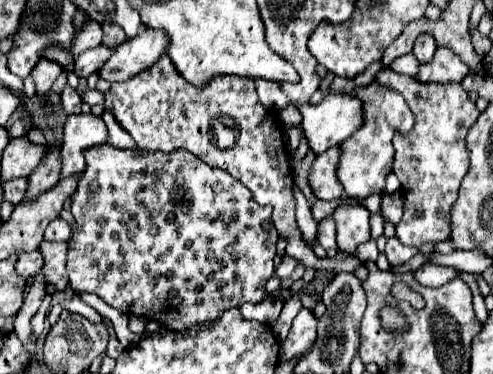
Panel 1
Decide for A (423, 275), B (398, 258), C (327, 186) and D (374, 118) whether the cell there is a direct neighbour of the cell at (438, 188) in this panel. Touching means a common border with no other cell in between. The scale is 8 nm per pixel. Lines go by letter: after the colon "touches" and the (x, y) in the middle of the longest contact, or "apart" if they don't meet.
A: apart
B: touches (404, 244)
C: apart
D: touches (410, 111)

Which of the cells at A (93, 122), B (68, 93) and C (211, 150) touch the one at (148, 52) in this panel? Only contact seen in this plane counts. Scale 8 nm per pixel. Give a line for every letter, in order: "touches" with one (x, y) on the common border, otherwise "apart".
A: apart
B: apart
C: touches (142, 72)

